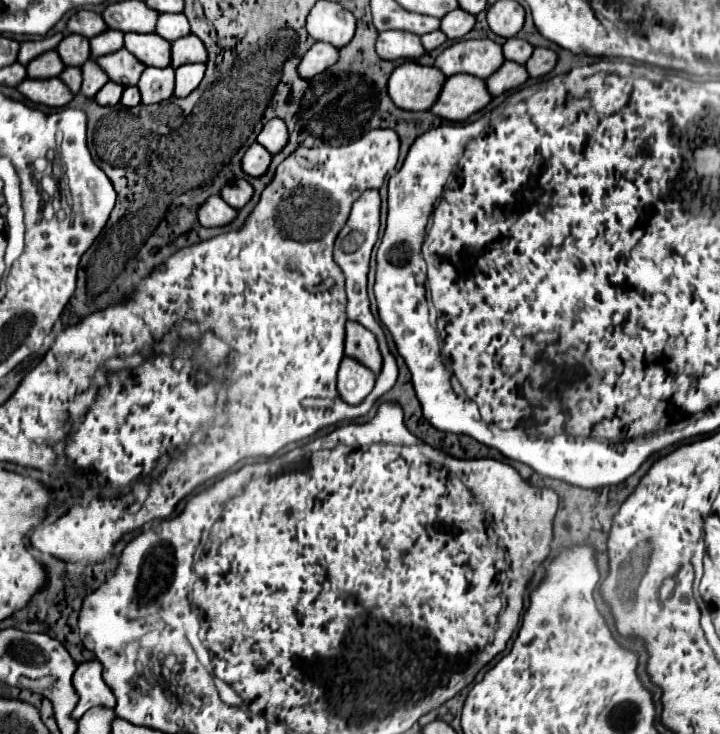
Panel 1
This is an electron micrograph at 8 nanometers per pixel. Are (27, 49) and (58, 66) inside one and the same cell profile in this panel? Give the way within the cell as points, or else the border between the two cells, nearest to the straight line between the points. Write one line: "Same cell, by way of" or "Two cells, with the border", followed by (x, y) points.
Two cells, with the border (26, 67), (32, 60), (34, 60), (34, 58), (40, 56), (40, 54), (44, 54), (44, 52), (49, 52), (50, 50), (56, 49)

